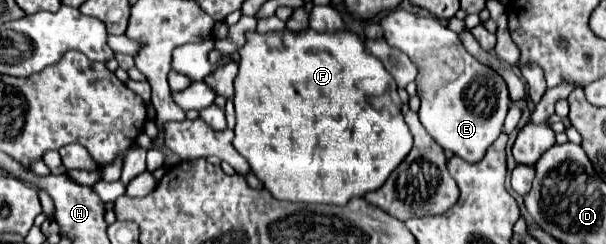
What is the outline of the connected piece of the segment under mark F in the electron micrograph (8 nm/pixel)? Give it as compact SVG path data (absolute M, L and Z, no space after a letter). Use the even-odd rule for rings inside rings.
M312 28L302 32L246 32L244 36L246 44L238 50L240 70L234 80L234 148L250 162L264 188L278 200L336 206L346 206L350 198L378 190L412 150L412 134L402 116L374 110L366 102L366 96L388 91L391 76L382 62L368 52L364 40L350 30L318 34Z

